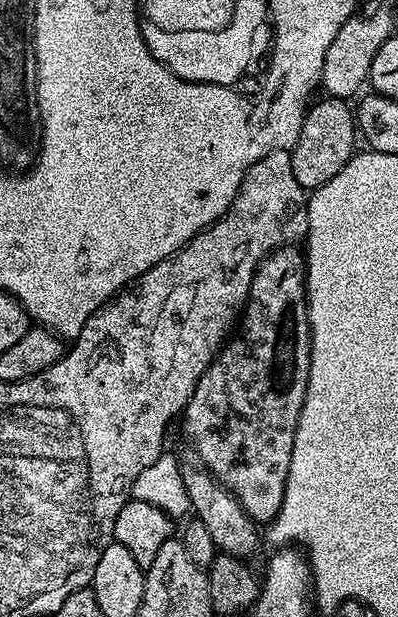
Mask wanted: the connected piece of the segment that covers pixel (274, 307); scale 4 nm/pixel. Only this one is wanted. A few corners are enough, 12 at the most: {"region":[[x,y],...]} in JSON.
{"region":[[273,249],[184,407],[267,524],[306,396],[306,258]]}

